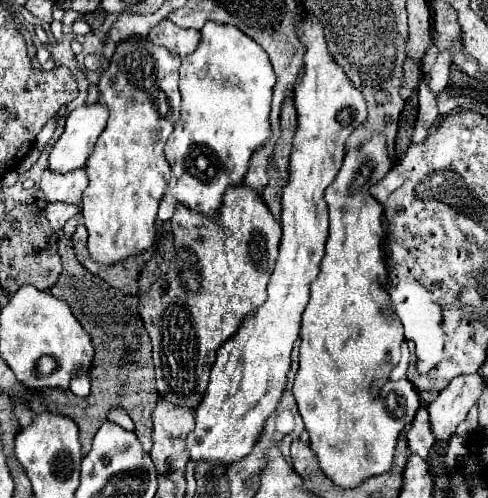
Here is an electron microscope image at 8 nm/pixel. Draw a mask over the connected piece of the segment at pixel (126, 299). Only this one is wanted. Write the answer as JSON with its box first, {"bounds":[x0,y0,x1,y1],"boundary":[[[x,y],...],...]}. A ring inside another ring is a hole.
{"bounds":[24,238,158,454],"boundary":[[[70,238],[58,240],[58,252],[62,256],[64,272],[60,274],[58,282],[50,288],[50,294],[56,294],[56,298],[66,300],[72,314],[80,320],[84,330],[92,336],[94,344],[94,360],[90,368],[92,388],[88,398],[78,398],[70,390],[62,388],[48,388],[42,392],[28,392],[24,398],[30,402],[36,394],[40,394],[50,412],[58,412],[62,416],[68,416],[76,422],[80,430],[80,442],[82,442],[82,454],[86,454],[92,446],[92,438],[106,420],[106,414],[110,408],[120,406],[124,408],[138,432],[138,440],[142,448],[148,452],[152,448],[152,410],[158,402],[158,392],[154,384],[154,364],[152,364],[152,344],[144,330],[142,318],[138,314],[138,296],[126,296],[124,292],[104,284],[98,276],[90,274],[74,256]]]}

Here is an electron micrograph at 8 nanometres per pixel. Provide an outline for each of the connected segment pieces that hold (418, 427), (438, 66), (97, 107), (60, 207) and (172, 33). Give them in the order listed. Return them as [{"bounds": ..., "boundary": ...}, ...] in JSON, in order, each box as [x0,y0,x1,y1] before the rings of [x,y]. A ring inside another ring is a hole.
[{"bounds":[408,406,434,460],"boundary":[[[420,406],[412,420],[412,428],[408,432],[408,446],[410,446],[410,452],[420,454],[420,458],[426,460],[432,444],[434,444],[434,436],[430,430],[428,410],[426,410],[426,406]]]},{"bounds":[428,50,452,94],"boundary":[[[452,50],[440,52],[436,58],[436,64],[428,72],[428,86],[434,94],[440,94],[448,86],[450,76],[450,64],[452,64]]]},{"bounds":[50,104,108,172],"boundary":[[[84,104],[72,110],[66,118],[66,128],[60,140],[50,150],[50,170],[70,172],[86,166],[88,156],[94,150],[96,138],[102,134],[108,120],[108,108],[104,104]]]},{"bounds":[44,202,80,232],"boundary":[[[50,202],[50,204],[44,206],[44,212],[46,212],[46,218],[48,218],[50,226],[58,232],[66,224],[66,220],[70,220],[74,214],[80,212],[80,208],[70,206],[70,204],[54,204],[54,202]]]},{"bounds":[148,18,200,58],"boundary":[[[164,18],[156,28],[152,28],[152,32],[148,34],[148,40],[152,40],[152,44],[164,46],[170,52],[176,52],[180,58],[184,58],[198,48],[200,32],[178,28],[176,24],[172,24],[170,20]]]}]

